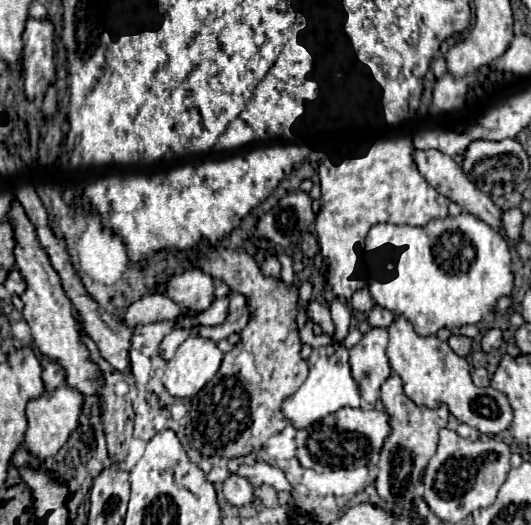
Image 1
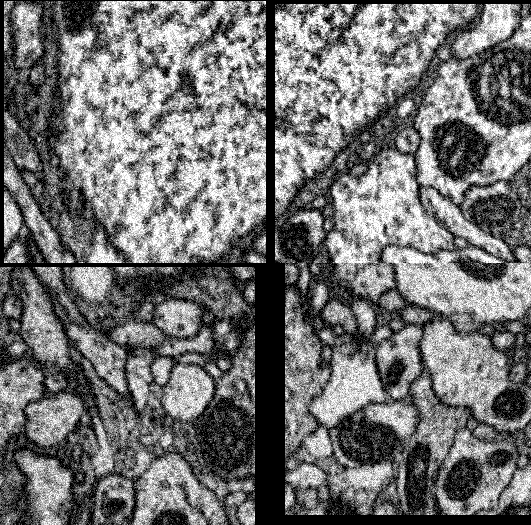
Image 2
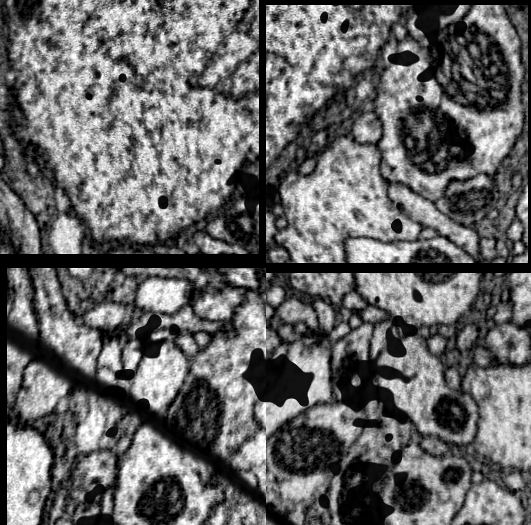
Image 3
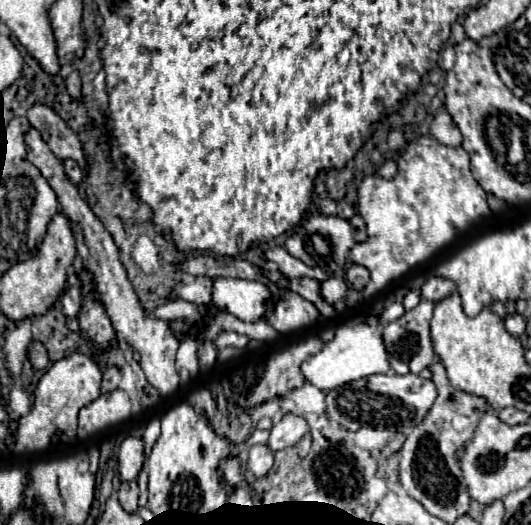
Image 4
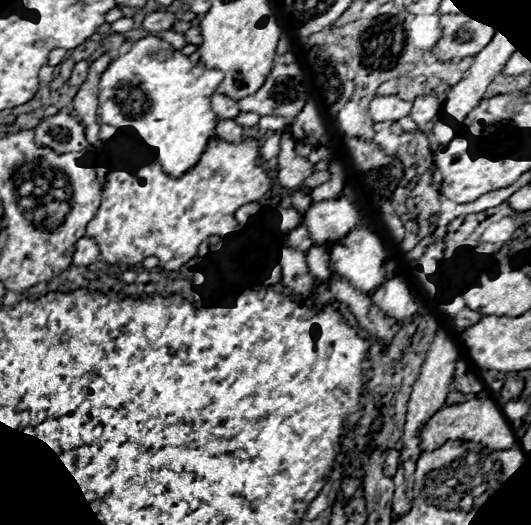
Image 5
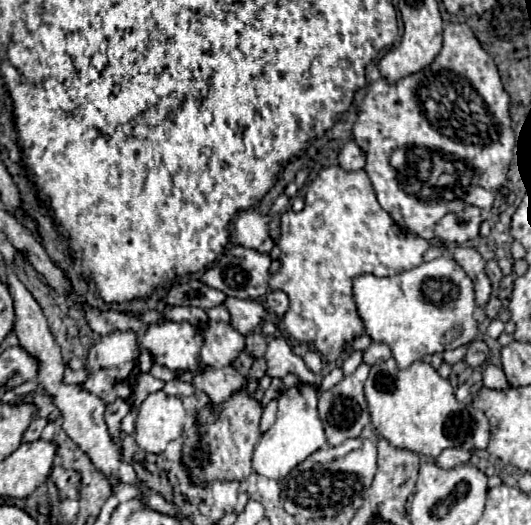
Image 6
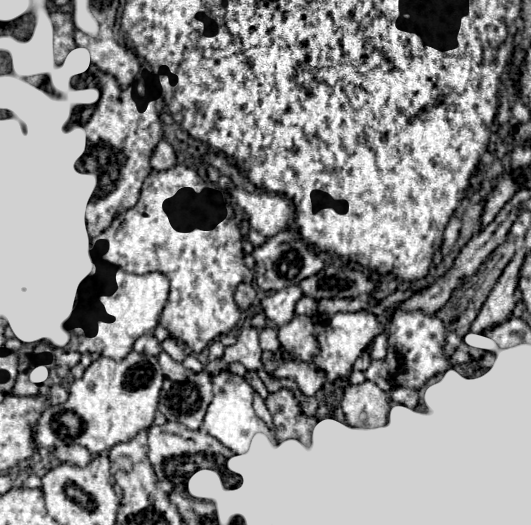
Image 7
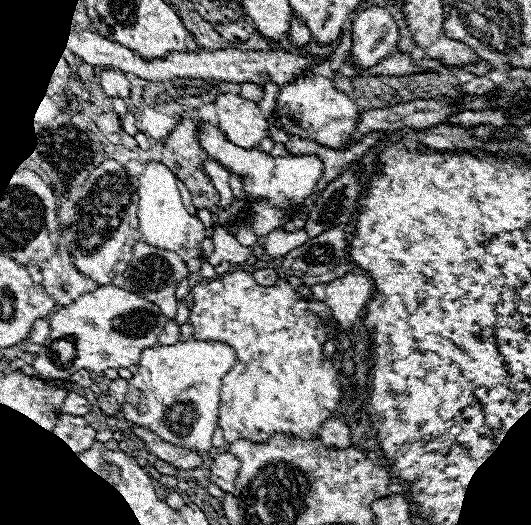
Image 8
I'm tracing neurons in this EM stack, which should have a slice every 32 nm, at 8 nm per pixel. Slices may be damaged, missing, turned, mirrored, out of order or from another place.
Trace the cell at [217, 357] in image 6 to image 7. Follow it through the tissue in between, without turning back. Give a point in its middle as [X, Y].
[296, 336]

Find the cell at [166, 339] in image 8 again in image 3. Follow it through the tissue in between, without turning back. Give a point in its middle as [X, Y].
[373, 314]

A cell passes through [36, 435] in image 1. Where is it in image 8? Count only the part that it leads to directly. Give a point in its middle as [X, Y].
[263, 1]

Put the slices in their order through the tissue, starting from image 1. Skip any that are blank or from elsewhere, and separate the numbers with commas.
1, 2, 3, 4, 5, 6, 7, 8

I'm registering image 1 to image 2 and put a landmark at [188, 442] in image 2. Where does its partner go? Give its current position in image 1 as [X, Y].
[182, 420]

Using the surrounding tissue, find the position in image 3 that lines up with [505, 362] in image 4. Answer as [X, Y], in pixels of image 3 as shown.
[428, 381]

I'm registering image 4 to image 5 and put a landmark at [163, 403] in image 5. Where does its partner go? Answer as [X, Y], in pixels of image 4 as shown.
[286, 57]

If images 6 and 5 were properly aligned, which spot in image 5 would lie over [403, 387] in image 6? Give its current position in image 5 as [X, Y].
[232, 58]

